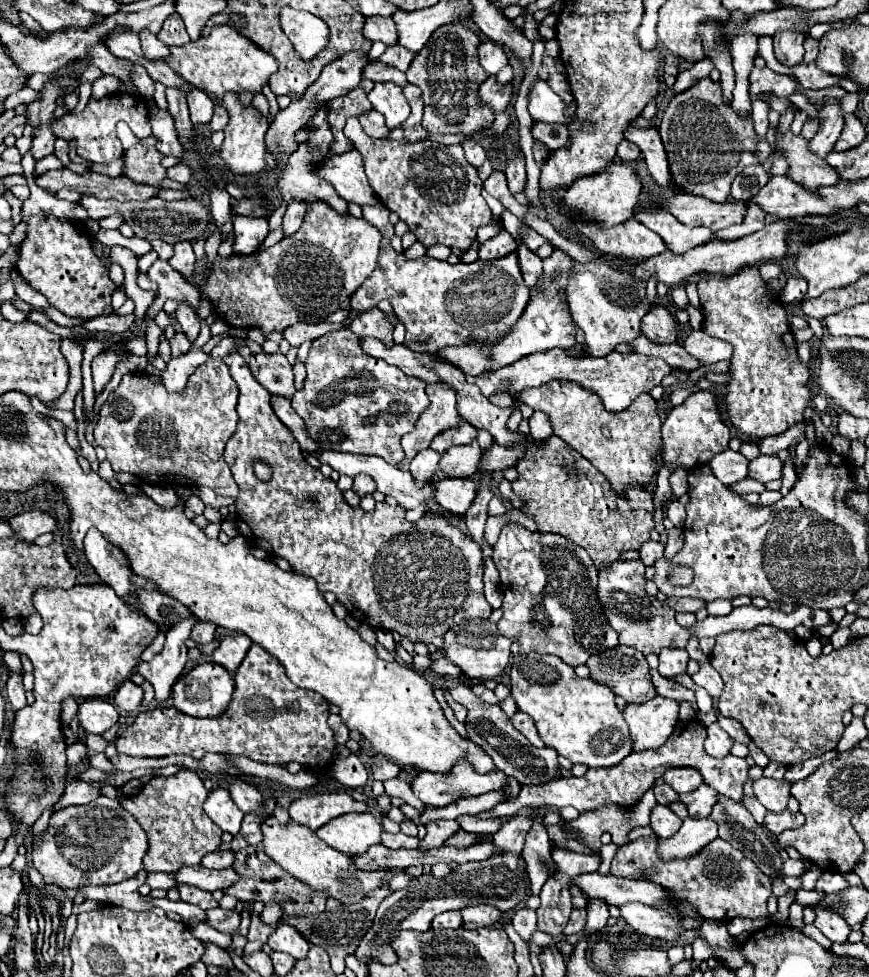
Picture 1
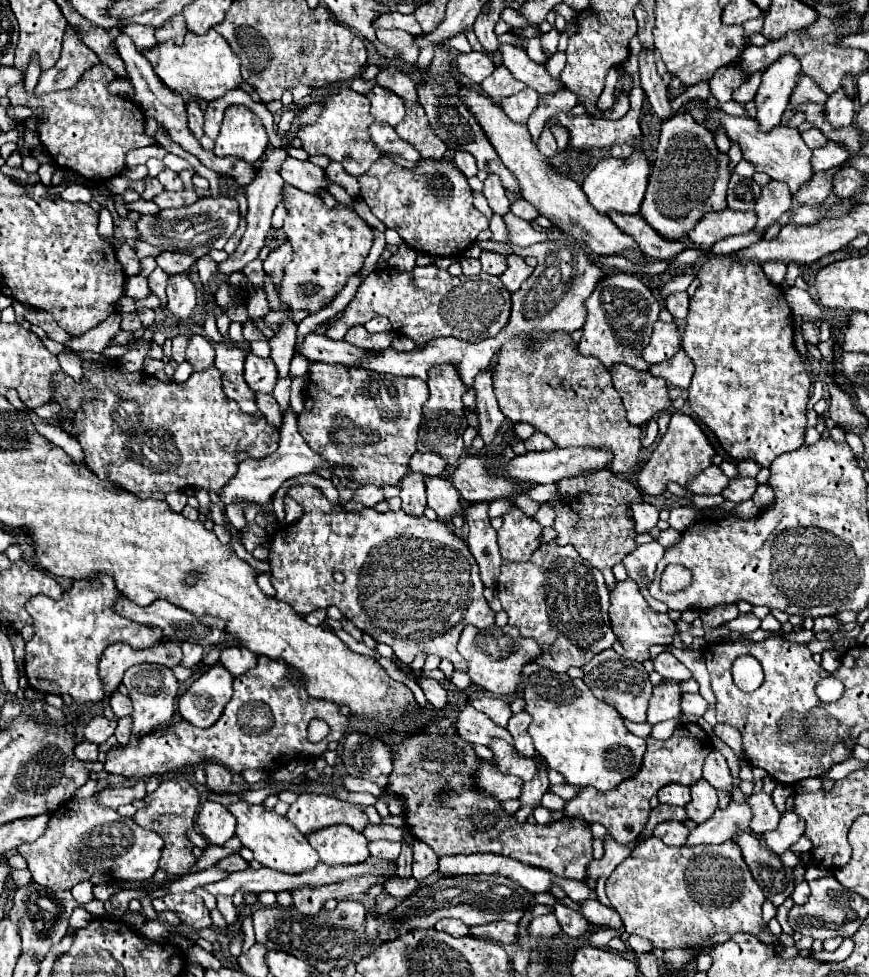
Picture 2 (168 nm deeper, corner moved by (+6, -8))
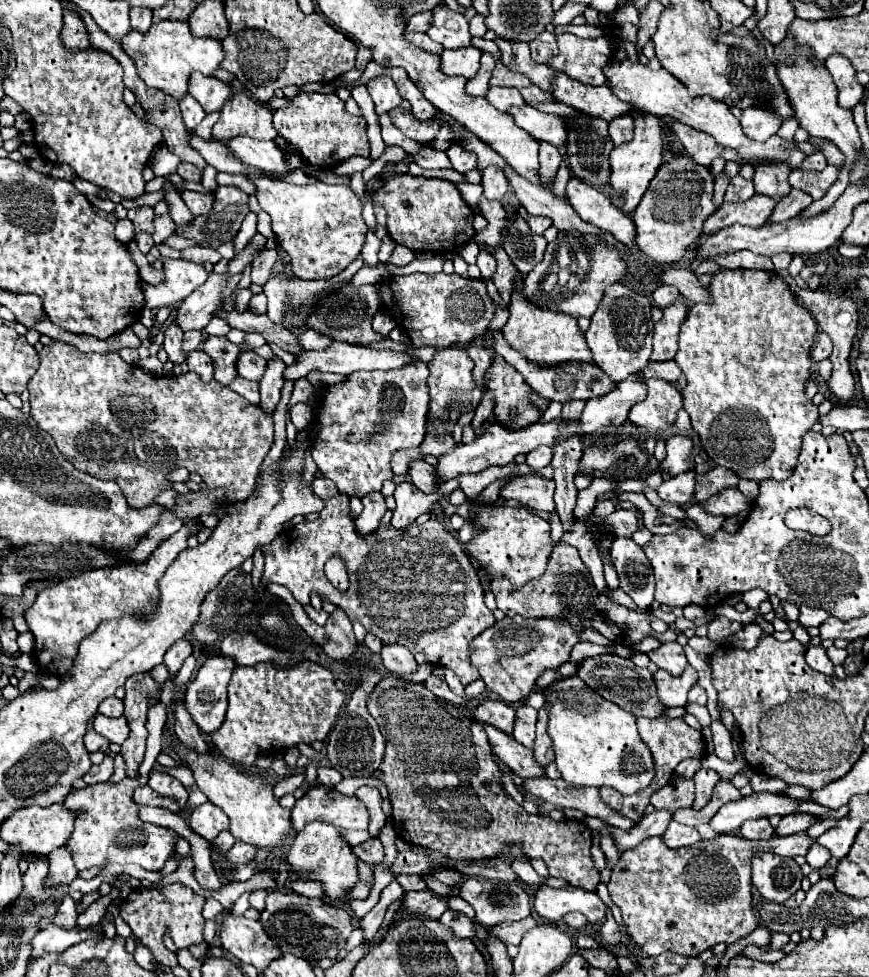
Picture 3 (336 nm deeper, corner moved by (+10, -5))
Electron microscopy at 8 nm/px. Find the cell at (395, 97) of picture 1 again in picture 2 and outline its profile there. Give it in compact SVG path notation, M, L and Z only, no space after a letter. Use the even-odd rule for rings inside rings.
M375 86L367 92L367 96L371 100L371 116L375 118L375 122L387 122L391 126L397 126L397 122L405 118L403 100L391 90Z

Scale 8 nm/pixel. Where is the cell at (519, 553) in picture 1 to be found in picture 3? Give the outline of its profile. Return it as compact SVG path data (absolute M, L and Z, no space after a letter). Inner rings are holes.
M561 543L553 549L553 555L549 557L547 571L541 579L535 579L527 583L523 589L515 589L507 579L495 579L491 581L491 593L497 599L497 607L505 615L521 615L521 617L567 617L567 621L583 631L585 627L591 627L591 617L599 611L595 609L597 591L593 587L593 579L583 565L579 553L575 547Z

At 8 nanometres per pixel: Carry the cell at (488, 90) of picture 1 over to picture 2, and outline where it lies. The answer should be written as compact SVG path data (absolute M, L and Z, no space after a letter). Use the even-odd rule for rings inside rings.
M497 66L495 72L481 82L483 94L487 98L493 98L495 104L499 104L501 98L509 98L509 96L521 92L523 88L525 88L525 84L519 82L519 80L515 80L505 66Z

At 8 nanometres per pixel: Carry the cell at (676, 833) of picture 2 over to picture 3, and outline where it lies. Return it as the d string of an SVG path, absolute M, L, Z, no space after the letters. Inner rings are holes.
M671 821L669 829L663 835L663 839L665 839L667 847L679 849L679 847L691 847L691 845L699 843L701 835L697 833L695 827L687 827L687 825L681 825L677 821Z

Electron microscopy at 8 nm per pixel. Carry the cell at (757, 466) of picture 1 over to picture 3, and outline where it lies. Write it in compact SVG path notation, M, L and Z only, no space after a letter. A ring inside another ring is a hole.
M725 489L725 491L709 497L707 501L701 501L699 505L709 515L721 515L721 517L739 515L739 513L749 509L749 501L747 501L747 497L739 489Z

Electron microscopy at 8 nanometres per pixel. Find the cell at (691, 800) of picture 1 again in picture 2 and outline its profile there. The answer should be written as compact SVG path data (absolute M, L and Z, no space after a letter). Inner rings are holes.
M699 780L691 786L691 802L685 806L689 820L701 824L717 810L717 790L707 780Z

